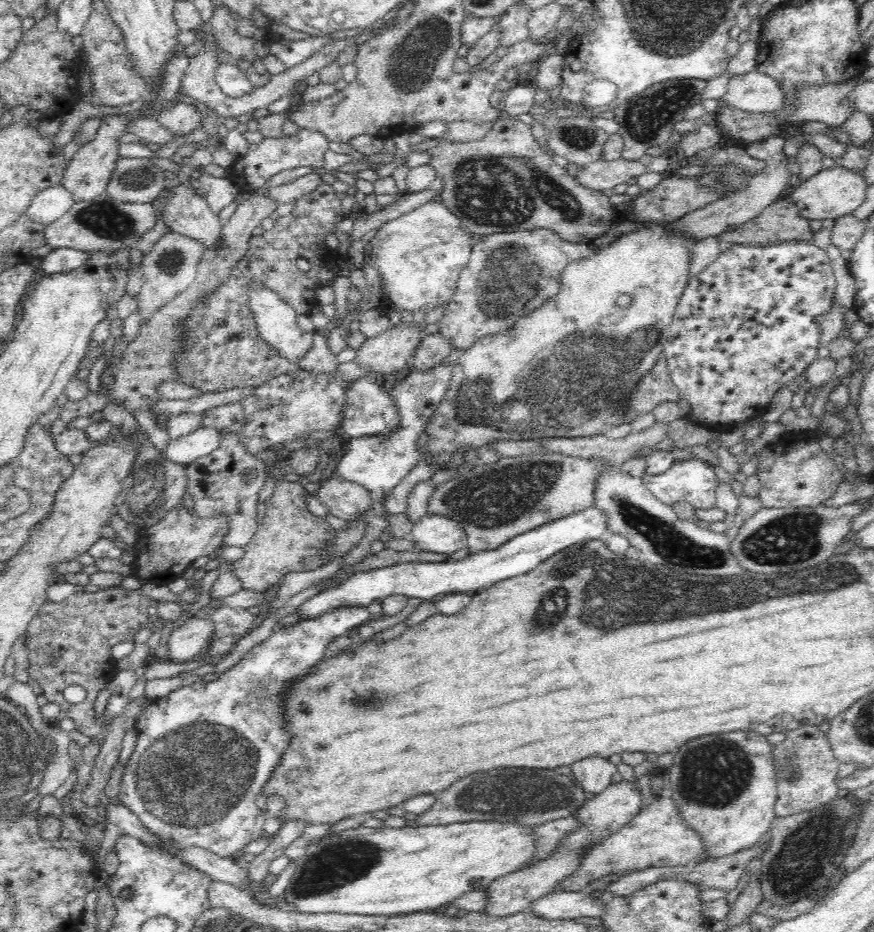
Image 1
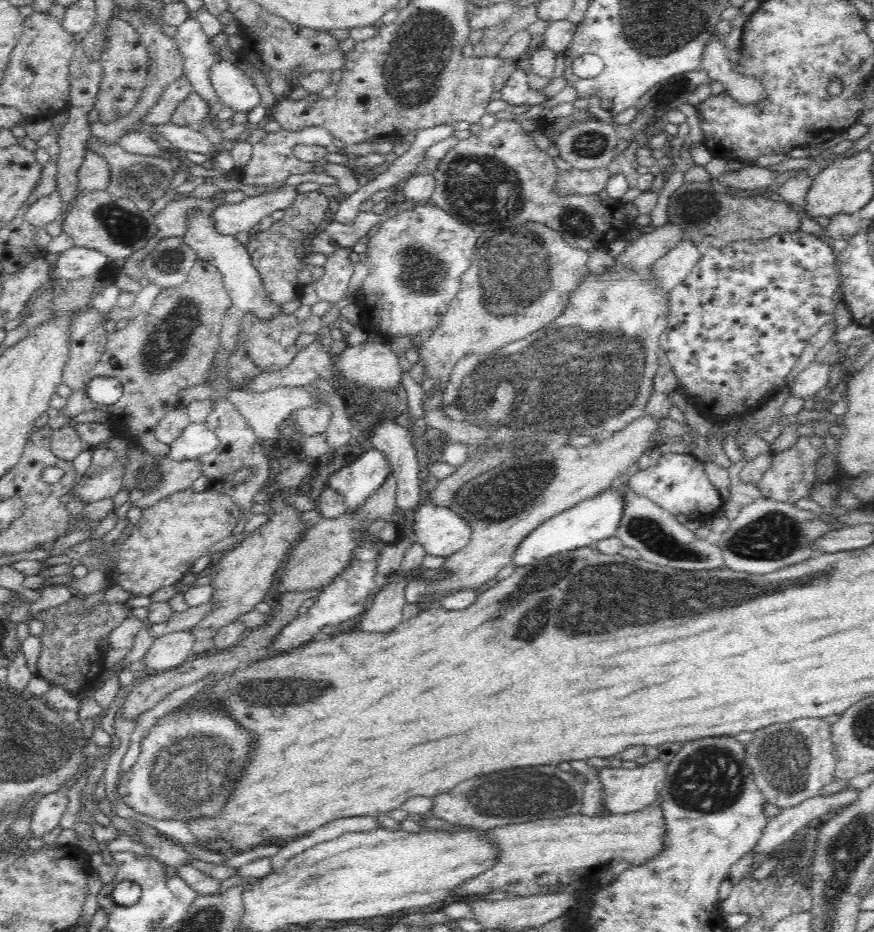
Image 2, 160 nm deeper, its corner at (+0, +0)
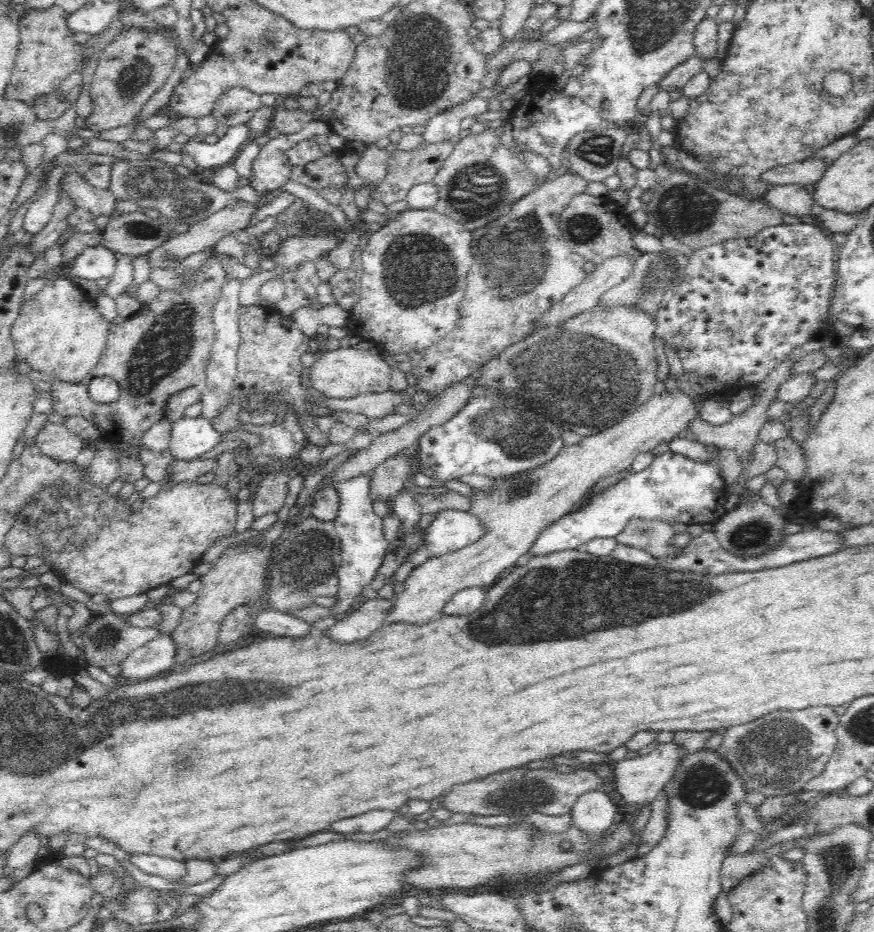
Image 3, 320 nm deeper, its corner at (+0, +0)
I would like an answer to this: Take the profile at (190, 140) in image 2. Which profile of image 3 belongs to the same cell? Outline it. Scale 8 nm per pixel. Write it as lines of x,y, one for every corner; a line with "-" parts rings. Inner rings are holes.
240,124
229,127
223,138
214,144
188,140
185,143
185,151
193,159
194,167
214,171
231,163
239,149
249,141
249,126

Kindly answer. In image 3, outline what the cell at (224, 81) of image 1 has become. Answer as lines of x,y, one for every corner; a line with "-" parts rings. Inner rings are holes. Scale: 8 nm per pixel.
234,86
234,88
228,88
218,98
211,114
224,126
240,126
240,124
247,124
256,110
262,106
260,95
254,94
247,88

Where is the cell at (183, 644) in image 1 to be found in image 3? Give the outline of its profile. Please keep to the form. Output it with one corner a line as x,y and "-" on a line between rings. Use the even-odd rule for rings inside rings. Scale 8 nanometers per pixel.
162,635
133,650
119,665
124,681
148,679
176,668
176,645
171,635

